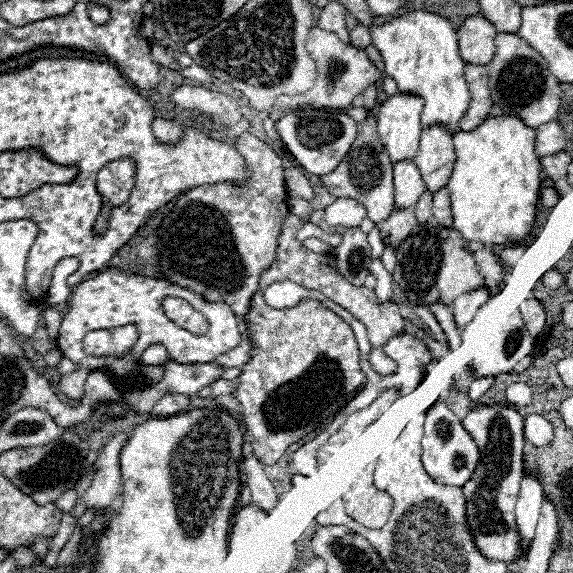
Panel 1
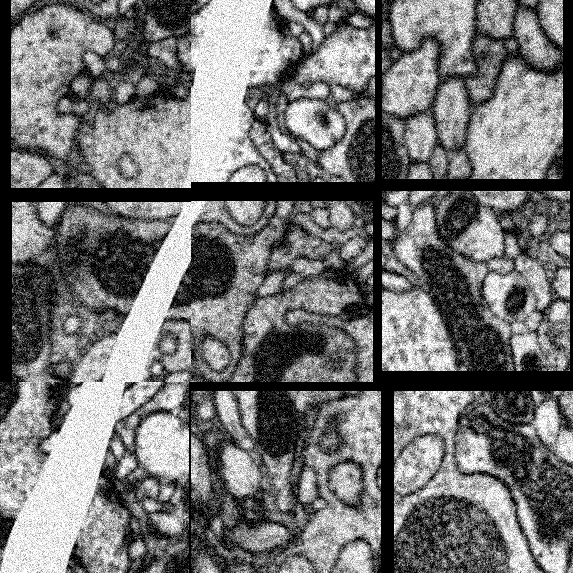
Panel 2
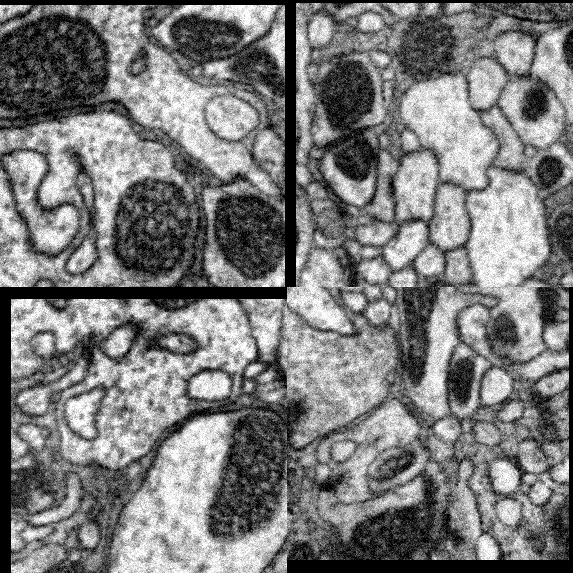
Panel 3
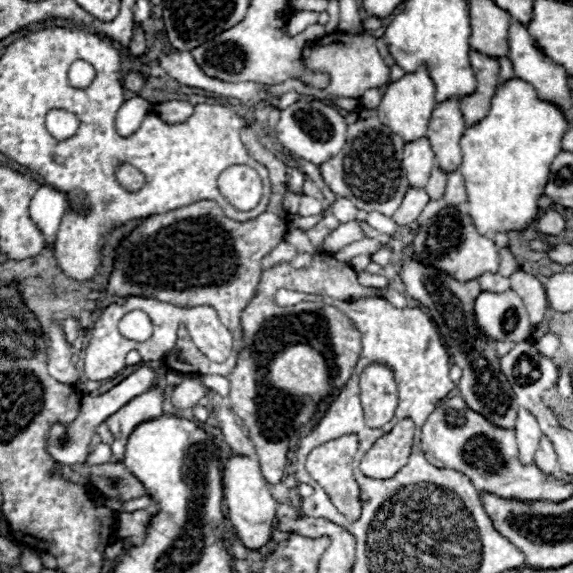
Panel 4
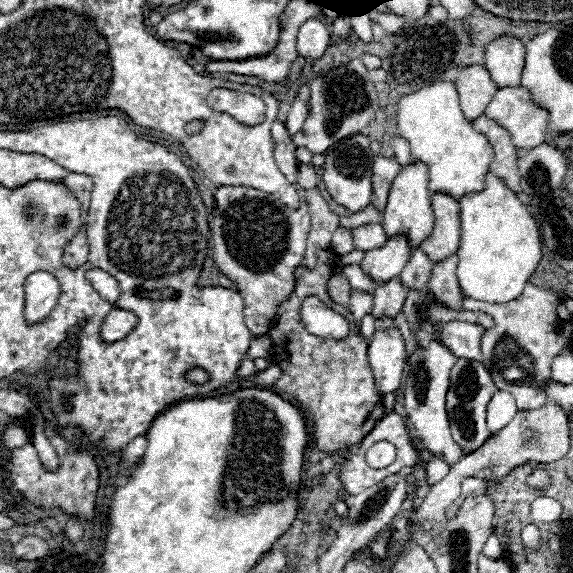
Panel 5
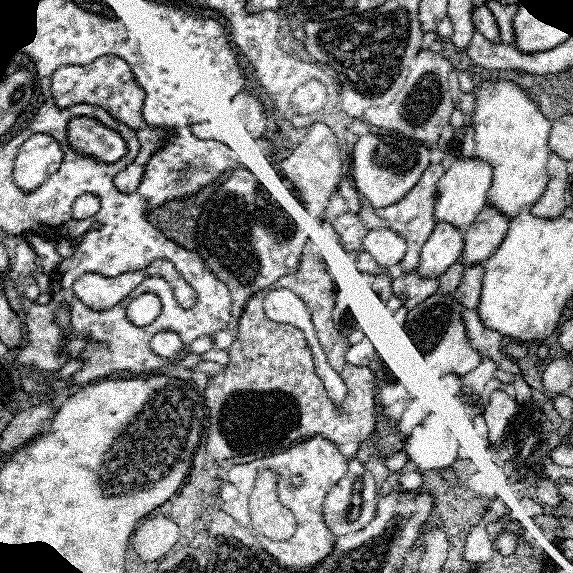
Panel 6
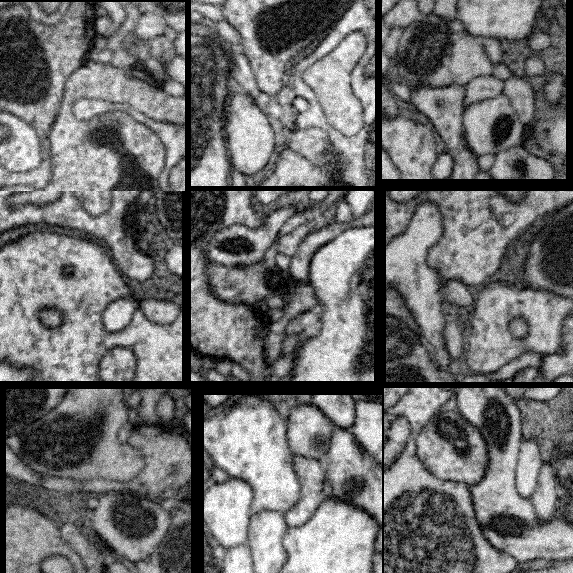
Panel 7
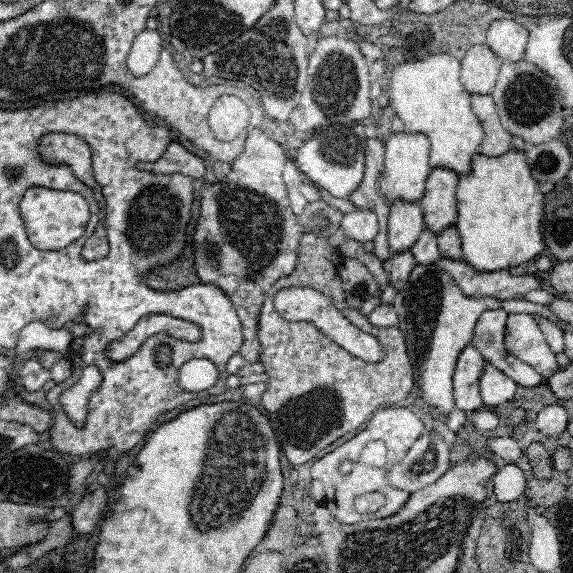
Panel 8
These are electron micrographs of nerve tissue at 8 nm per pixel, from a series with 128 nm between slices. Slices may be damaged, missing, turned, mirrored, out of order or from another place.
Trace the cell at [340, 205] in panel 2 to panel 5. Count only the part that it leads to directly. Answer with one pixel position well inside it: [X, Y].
[367, 238]

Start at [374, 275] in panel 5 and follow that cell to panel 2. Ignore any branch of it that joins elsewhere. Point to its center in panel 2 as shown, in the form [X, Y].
[419, 130]

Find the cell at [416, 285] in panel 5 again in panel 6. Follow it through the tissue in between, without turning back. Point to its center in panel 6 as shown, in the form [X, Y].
[449, 282]

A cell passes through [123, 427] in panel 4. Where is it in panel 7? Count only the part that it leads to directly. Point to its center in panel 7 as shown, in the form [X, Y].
[300, 263]

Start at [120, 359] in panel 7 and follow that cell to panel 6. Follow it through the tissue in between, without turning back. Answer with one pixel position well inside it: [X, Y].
[110, 84]

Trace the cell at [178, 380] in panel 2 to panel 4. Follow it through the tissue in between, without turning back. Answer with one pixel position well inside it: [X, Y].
[69, 444]

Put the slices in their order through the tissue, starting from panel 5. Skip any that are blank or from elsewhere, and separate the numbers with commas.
5, 3, 8, 6, 1, 7, 4, 2

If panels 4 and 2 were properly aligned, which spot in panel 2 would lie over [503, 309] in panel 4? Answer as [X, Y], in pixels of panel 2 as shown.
[508, 301]

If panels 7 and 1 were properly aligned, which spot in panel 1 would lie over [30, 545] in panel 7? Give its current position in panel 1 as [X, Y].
[208, 150]

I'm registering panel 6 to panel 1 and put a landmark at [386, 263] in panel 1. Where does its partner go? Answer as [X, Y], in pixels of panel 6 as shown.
[402, 301]

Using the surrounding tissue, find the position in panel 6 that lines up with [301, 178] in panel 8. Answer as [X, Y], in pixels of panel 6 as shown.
[349, 184]

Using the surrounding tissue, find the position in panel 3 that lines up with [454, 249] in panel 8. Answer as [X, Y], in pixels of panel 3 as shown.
[463, 252]

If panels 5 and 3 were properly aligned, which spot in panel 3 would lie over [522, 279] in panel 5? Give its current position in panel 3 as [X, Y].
[531, 282]

